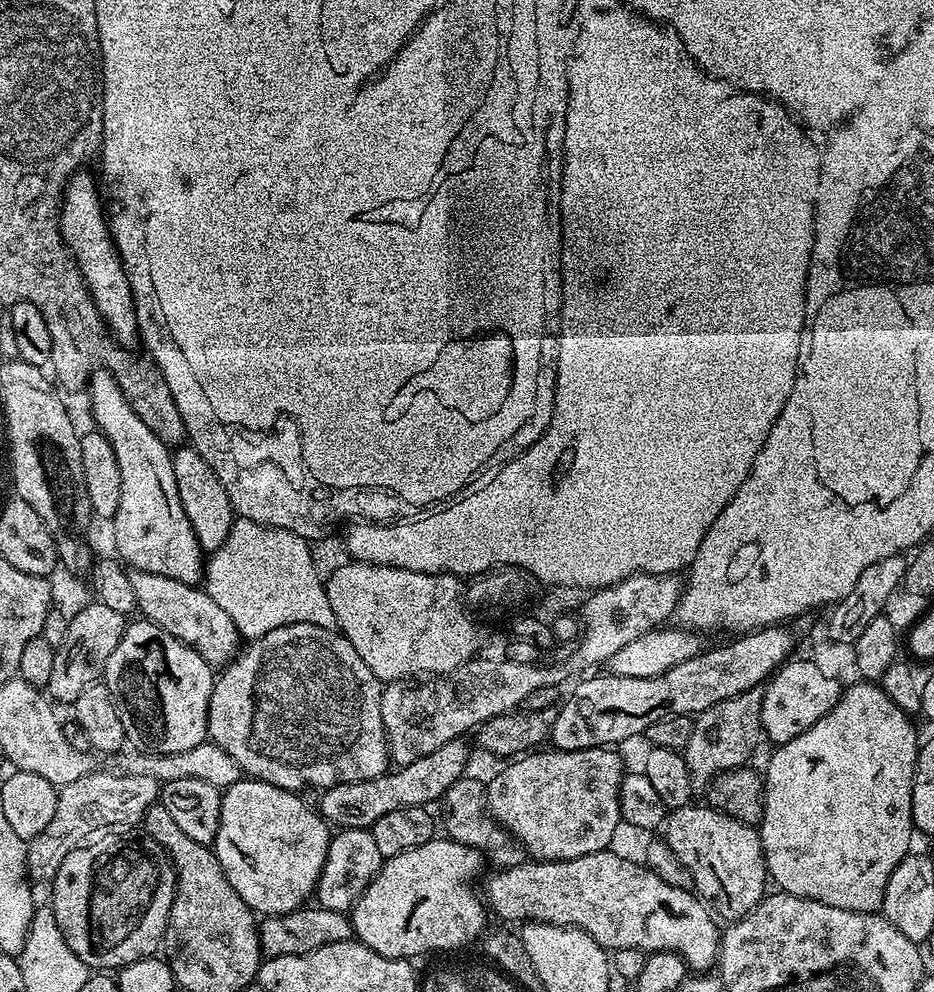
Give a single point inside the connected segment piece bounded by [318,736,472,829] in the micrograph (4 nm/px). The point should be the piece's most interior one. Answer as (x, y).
(418, 784)

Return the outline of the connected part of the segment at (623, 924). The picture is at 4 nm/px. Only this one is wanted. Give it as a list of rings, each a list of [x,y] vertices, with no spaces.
[[[613,850],[586,854],[573,860],[534,860],[496,872],[482,887],[482,896],[493,917],[519,922],[540,921],[566,928],[580,928],[605,950],[641,948],[645,954],[676,952],[696,974],[704,974],[717,963],[722,932],[712,921],[709,905],[695,891],[670,886],[643,863],[635,864]]]

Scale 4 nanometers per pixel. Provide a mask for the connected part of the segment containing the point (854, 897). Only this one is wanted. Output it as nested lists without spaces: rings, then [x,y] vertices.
[[[852,682],[840,693],[840,700],[824,715],[810,726],[798,738],[779,745],[770,758],[770,766],[764,776],[764,816],[758,825],[764,864],[768,868],[771,883],[779,891],[788,892],[791,896],[801,896],[822,902],[826,906],[838,906],[838,910],[854,910],[855,912],[880,912],[883,909],[883,895],[886,894],[887,879],[894,868],[902,862],[905,855],[913,847],[912,836],[912,783],[916,769],[918,739],[916,728],[912,725],[913,717],[903,712],[884,693],[876,682]]]

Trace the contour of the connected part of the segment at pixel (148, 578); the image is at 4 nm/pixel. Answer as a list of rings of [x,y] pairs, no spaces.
[[[131,569],[128,573],[134,587],[137,611],[152,624],[166,630],[183,644],[190,645],[206,658],[213,667],[221,667],[233,659],[239,651],[242,638],[226,610],[210,598],[208,592],[198,586],[178,582],[166,575]]]

